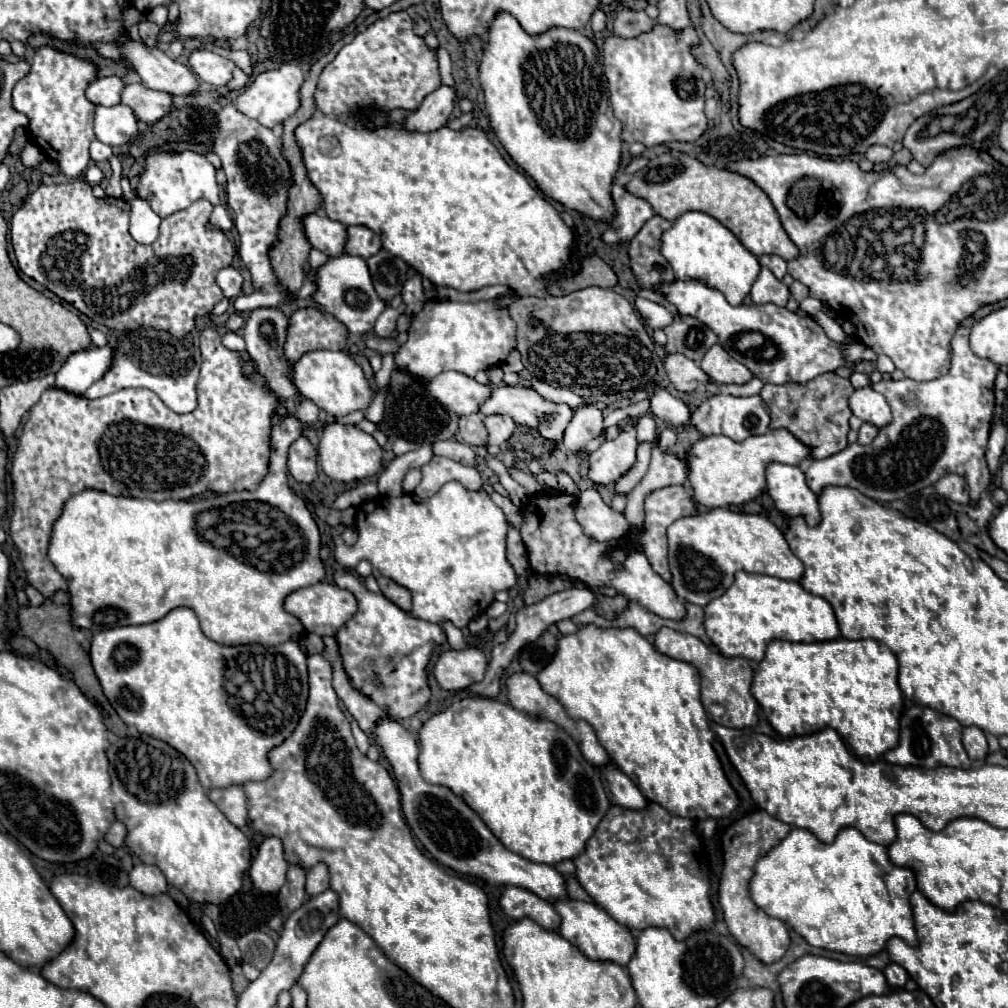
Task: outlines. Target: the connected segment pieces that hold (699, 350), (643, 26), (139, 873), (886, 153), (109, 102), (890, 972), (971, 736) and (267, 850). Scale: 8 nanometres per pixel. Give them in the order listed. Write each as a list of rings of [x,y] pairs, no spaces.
[[[677,316],[673,324],[665,328],[665,334],[667,352],[681,352],[695,362],[699,362],[701,356],[717,342],[717,334],[691,316]]]
[[[621,10],[617,16],[615,16],[615,22],[613,22],[613,32],[617,36],[637,36],[641,32],[647,32],[649,28],[653,26],[653,20],[643,12],[643,10]]]
[[[137,862],[129,872],[129,884],[147,896],[159,896],[167,892],[167,882],[161,870],[157,866],[145,866],[143,862]]]
[[[871,146],[865,156],[873,162],[873,164],[879,164],[879,162],[889,162],[891,156],[893,156],[893,150],[887,148],[887,146]]]
[[[109,76],[109,78],[99,78],[95,82],[91,82],[85,90],[87,100],[91,100],[93,104],[101,104],[101,106],[115,106],[121,102],[121,88],[123,88],[123,80],[117,76]]]
[[[887,964],[887,968],[883,970],[883,974],[885,974],[885,978],[887,978],[887,984],[891,986],[891,988],[903,988],[905,986],[905,982],[907,982],[907,972],[905,972],[905,968],[901,968],[899,964]]]
[[[967,726],[963,730],[963,744],[965,744],[965,750],[973,762],[983,762],[985,756],[989,754],[985,732],[977,726]]]
[[[265,838],[249,868],[253,888],[265,894],[277,894],[283,886],[283,874],[287,874],[287,868],[289,864],[283,858],[281,842],[277,838]]]

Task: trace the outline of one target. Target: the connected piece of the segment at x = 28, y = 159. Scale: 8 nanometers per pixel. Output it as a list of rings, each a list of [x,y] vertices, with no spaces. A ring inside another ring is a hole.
[[[27,144],[27,146],[23,148],[23,152],[21,152],[21,160],[23,160],[23,164],[29,166],[29,168],[37,168],[37,164],[39,164],[43,158],[45,158],[43,152],[41,152],[35,144]]]

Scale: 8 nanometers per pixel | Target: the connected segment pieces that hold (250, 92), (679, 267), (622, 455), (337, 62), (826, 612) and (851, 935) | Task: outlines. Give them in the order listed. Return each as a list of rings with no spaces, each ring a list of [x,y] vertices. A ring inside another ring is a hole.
[[[281,64],[277,70],[261,72],[253,78],[253,82],[247,84],[247,88],[241,90],[241,94],[235,100],[235,106],[245,116],[257,120],[259,124],[267,128],[279,128],[285,118],[289,118],[299,108],[299,88],[301,80],[305,80],[301,68],[297,64]]]
[[[685,212],[661,236],[661,254],[671,264],[675,278],[699,280],[723,292],[729,304],[741,304],[749,294],[761,266],[757,258],[739,242],[739,238],[725,228],[717,218],[705,212]]]
[[[627,418],[615,440],[605,440],[589,456],[589,478],[593,484],[611,484],[619,480],[637,462],[637,424]]]
[[[393,12],[377,20],[353,42],[341,48],[331,64],[319,76],[315,106],[325,116],[345,118],[361,108],[388,112],[395,108],[417,110],[423,98],[439,86],[439,64],[435,52],[421,36],[413,32],[413,20],[407,12]]]
[[[737,572],[733,584],[723,596],[713,598],[703,608],[705,632],[709,640],[727,658],[743,656],[761,660],[769,640],[833,640],[839,636],[833,608],[821,596],[801,588],[799,582],[789,582],[765,574]]]
[[[793,828],[789,832],[787,838],[783,838],[777,846],[773,846],[769,850],[769,854],[761,856],[753,868],[753,878],[749,880],[749,894],[751,894],[751,900],[763,910],[767,912],[769,916],[785,922],[787,926],[791,926],[799,936],[803,936],[811,946],[819,946],[819,948],[827,948],[827,950],[835,950],[835,952],[843,952],[843,954],[849,954],[849,956],[871,956],[871,954],[877,954],[885,948],[885,942],[893,936],[897,938],[903,938],[907,944],[911,946],[917,946],[917,934],[915,934],[915,922],[913,922],[913,912],[911,912],[911,904],[909,904],[909,896],[917,890],[917,884],[915,884],[915,876],[909,868],[901,868],[901,866],[893,866],[889,862],[889,856],[887,856],[887,848],[881,846],[881,844],[875,844],[875,842],[869,842],[861,832],[857,832],[857,828],[843,828],[835,838],[833,844],[823,844],[819,842],[809,830],[801,830],[801,828]]]

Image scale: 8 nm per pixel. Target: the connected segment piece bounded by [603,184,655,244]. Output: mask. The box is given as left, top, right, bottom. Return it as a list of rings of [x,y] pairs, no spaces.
[[[613,184],[613,200],[617,216],[609,224],[609,230],[603,234],[603,240],[607,244],[631,240],[641,230],[645,220],[649,220],[649,216],[655,214],[647,200],[633,196],[623,184]]]

